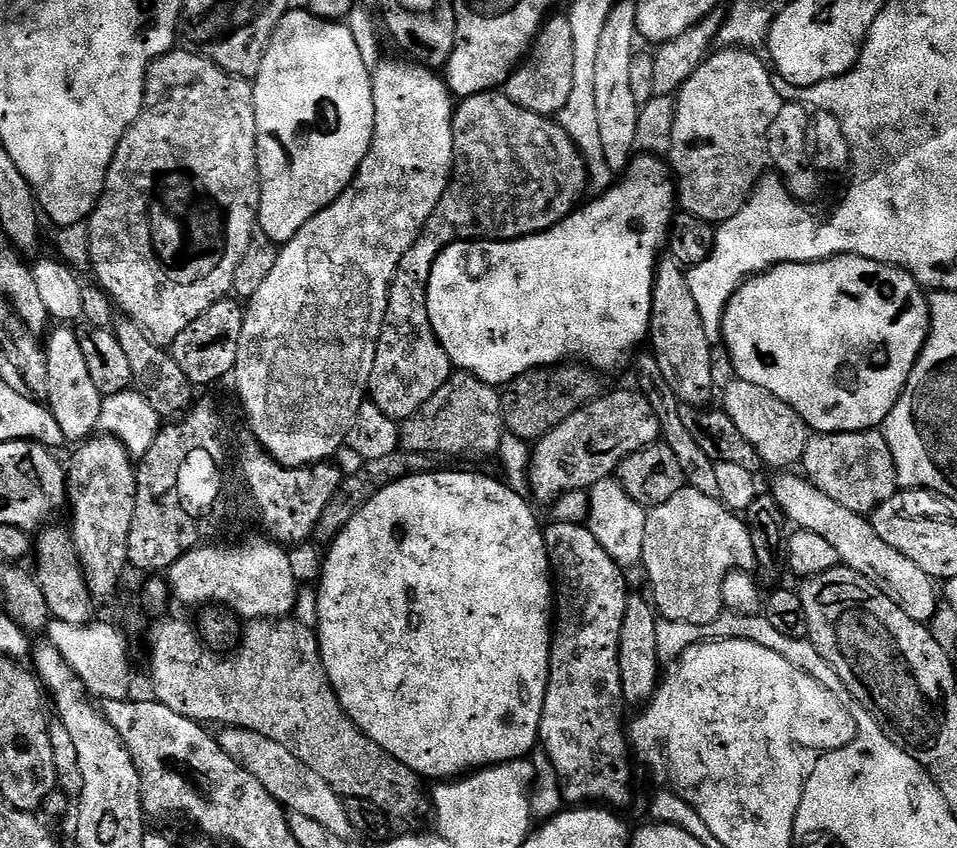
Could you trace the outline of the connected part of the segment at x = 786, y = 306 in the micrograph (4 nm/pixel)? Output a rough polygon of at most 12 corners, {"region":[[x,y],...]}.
{"region":[[861,256],[730,298],[741,380],[816,434],[879,429],[928,296]]}

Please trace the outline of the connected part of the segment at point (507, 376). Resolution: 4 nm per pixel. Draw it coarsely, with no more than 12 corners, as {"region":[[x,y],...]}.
{"region":[[637,155],[521,240],[428,275],[459,371],[601,373],[649,339],[678,193]]}

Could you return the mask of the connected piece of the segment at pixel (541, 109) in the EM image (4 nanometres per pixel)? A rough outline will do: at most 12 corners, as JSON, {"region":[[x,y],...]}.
{"region":[[567,15],[540,29],[502,86],[514,106],[549,118],[574,90]]}

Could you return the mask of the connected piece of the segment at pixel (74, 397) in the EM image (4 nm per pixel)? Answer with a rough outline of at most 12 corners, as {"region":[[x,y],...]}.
{"region":[[53,327],[46,406],[65,441],[100,427],[105,397],[77,329]]}

